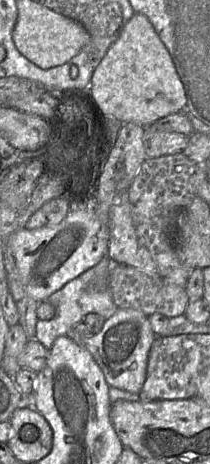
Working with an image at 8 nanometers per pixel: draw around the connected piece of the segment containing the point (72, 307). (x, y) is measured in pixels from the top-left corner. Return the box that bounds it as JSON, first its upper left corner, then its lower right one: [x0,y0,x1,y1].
[35,277,118,349]

